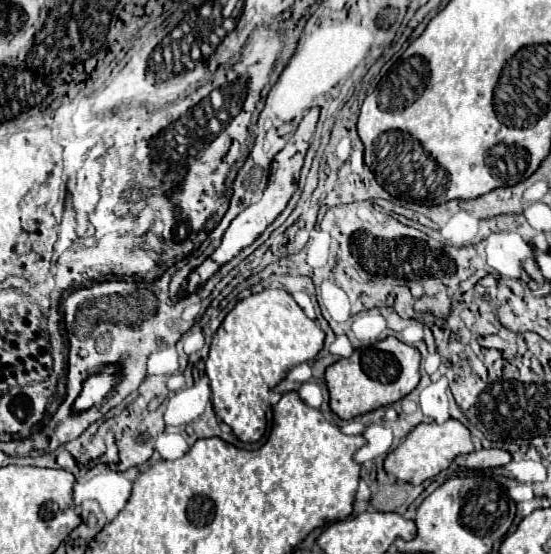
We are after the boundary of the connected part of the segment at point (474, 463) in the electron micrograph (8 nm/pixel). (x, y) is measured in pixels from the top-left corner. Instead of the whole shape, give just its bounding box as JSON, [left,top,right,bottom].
[456,448,510,470]

